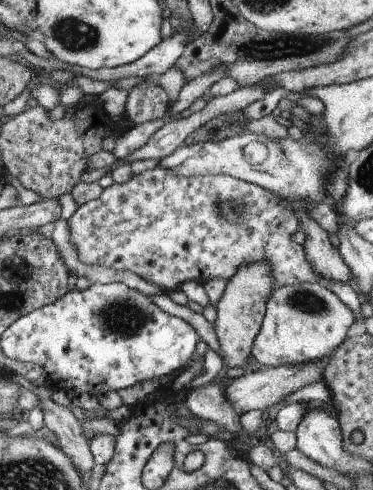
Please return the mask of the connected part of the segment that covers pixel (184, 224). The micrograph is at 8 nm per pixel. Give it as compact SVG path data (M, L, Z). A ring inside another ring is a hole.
M157 165L154 168L142 171L139 174L133 175L129 182L121 184L112 183L104 188L95 200L89 200L85 204L78 206L71 216L67 219L69 226L69 242L73 244L75 252L77 252L77 260L83 262L85 266L103 266L103 268L112 268L113 270L123 270L123 272L133 272L137 276L141 276L143 280L147 280L149 284L157 286L163 293L173 292L180 288L183 282L187 280L195 280L203 285L211 278L223 278L229 280L239 266L247 266L253 262L269 262L271 264L271 278L273 278L274 288L279 286L291 286L293 284L301 284L301 282L317 282L321 283L321 276L317 272L313 272L313 268L307 264L305 254L303 254L302 245L292 242L291 236L295 234L298 228L298 215L291 212L289 208L285 208L285 204L279 200L276 194L270 193L268 190L260 186L248 183L241 179L233 178L229 175L197 175L197 176L177 176L167 168L159 168Z

